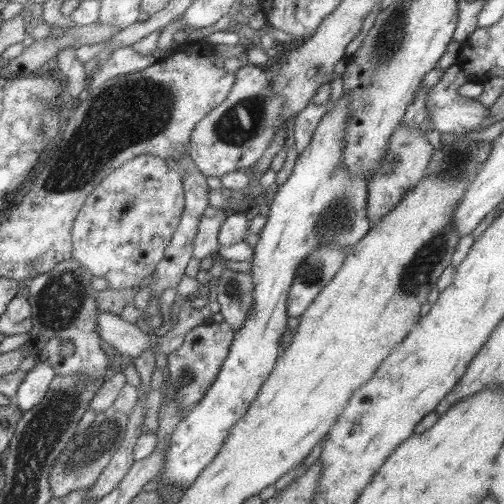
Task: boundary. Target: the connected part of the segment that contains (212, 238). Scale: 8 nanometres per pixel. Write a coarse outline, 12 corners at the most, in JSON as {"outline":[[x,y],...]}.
{"outline":[[208,205],[200,214],[192,258],[218,253],[217,235],[227,213]]}

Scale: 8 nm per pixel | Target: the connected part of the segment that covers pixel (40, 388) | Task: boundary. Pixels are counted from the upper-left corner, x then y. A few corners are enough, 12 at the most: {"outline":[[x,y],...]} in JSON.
{"outline":[[37,361],[24,373],[13,401],[24,413],[42,400],[54,374]]}

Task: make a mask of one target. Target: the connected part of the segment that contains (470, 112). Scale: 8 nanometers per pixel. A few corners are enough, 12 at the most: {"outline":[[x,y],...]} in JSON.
{"outline":[[455,62],[425,99],[439,134],[476,131],[488,116],[477,99],[459,96]]}

